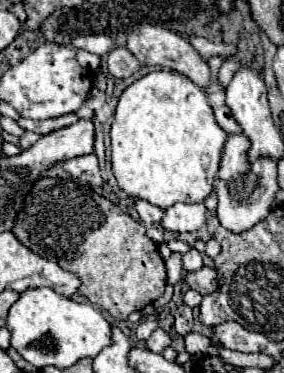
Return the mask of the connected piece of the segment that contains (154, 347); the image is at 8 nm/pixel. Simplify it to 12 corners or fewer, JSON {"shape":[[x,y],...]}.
{"shape":[[160,326],[146,340],[148,350],[162,352],[170,344],[168,332]]}

